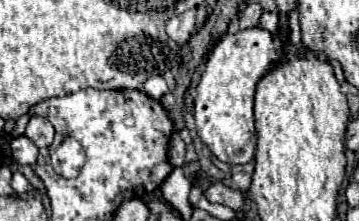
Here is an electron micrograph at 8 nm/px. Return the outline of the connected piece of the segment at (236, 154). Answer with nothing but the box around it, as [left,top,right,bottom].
[194,28,284,164]

